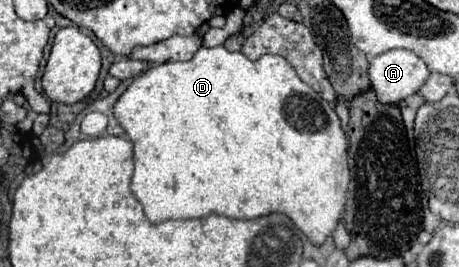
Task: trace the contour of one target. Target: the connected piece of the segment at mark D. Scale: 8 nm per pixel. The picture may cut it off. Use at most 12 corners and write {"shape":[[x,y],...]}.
{"shape":[[200,47],[114,105],[152,223],[344,219],[348,137],[280,55]]}

